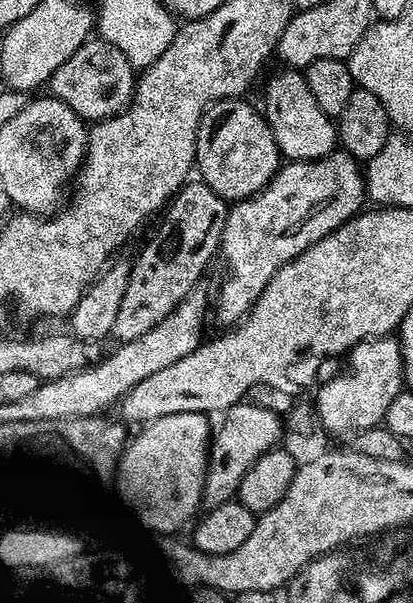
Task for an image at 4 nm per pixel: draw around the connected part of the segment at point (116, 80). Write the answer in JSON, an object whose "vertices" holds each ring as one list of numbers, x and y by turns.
{"vertices":[[91,37,88,38,86,43,80,45,73,55,51,74,49,80,50,94,54,98,60,99,65,105,69,105,69,109,76,111,80,119,84,121,98,121,108,113,114,112,132,94,133,75,131,79,131,74,133,74,133,68,125,57,125,53,121,53,121,49,109,45,104,39]]}

